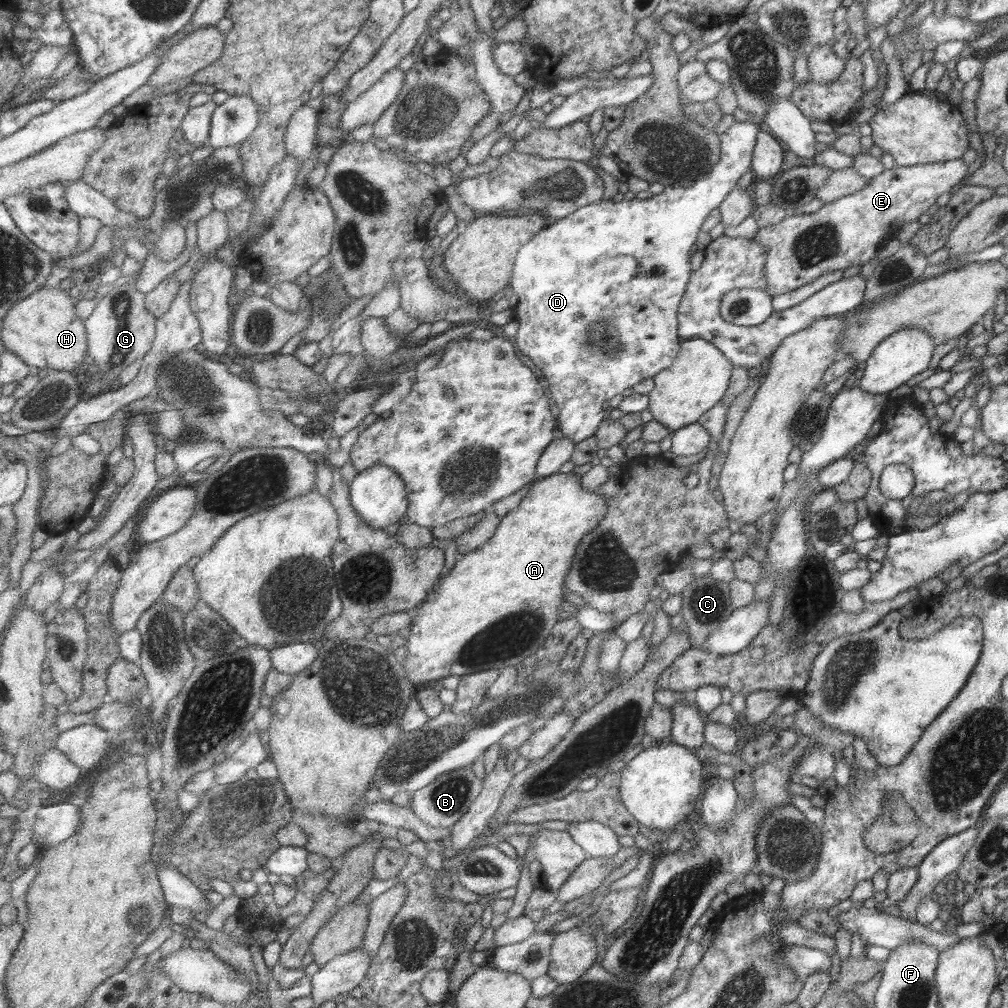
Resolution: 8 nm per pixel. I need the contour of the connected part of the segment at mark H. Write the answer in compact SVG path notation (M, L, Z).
M43 288L17 303L3 319L6 348L35 369L71 371L81 374L90 360L86 321L77 316L77 298L69 290Z

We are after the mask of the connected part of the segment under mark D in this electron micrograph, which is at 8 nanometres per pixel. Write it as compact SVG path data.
M734 121L724 133L719 135L719 161L690 186L685 188L681 186L665 186L660 194L647 196L644 200L633 198L629 201L613 202L610 199L587 204L587 207L573 212L566 218L551 221L542 232L539 232L539 235L535 236L535 240L527 242L521 248L509 285L514 293L513 306L516 309L517 320L521 323L521 328L519 328L514 342L516 348L523 355L531 358L532 362L543 372L543 376L549 382L549 395L552 402L557 406L559 429L564 434L564 437L573 440L577 444L594 437L594 433L598 431L601 422L605 420L605 416L608 416L608 414L601 414L601 400L607 400L607 398L611 398L615 394L621 394L625 388L631 388L634 384L641 383L643 379L653 378L659 371L671 366L673 359L677 356L681 340L677 330L676 310L686 291L686 285L692 272L689 267L691 248L695 244L695 238L699 234L701 224L707 219L711 210L719 207L723 198L736 186L737 180L739 180L741 175L750 169L756 136L760 129L761 126L755 123Z

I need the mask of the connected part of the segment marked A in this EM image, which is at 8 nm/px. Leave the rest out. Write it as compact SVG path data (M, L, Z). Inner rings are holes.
M573 472L557 473L553 476L537 480L521 500L520 504L502 517L501 524L498 526L493 537L487 543L481 545L481 547L458 558L447 575L439 579L437 586L431 591L426 602L415 608L417 615L413 617L412 624L410 625L410 635L406 639L405 646L407 657L403 663L410 682L416 687L421 688L426 683L433 683L448 676L463 678L467 674L474 674L478 671L503 670L511 666L517 667L518 665L522 665L529 656L536 654L553 633L555 625L560 622L559 609L561 609L561 602L567 602L567 594L569 594L567 575L571 574L575 555L578 554L579 543L583 542L583 539L586 538L587 531L595 530L595 527L599 526L603 518L606 518L607 510L606 498L599 494L599 492L589 492L583 488L581 486L580 474Z

